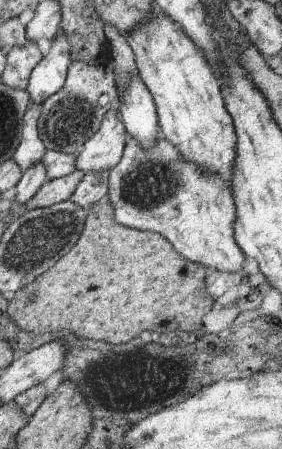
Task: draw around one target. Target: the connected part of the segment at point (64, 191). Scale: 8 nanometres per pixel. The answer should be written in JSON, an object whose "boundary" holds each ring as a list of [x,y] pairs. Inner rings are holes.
{"boundary":[[[75,169],[66,176],[46,181],[33,196],[34,206],[38,206],[38,208],[48,207],[68,200],[84,174],[82,170]]]}

